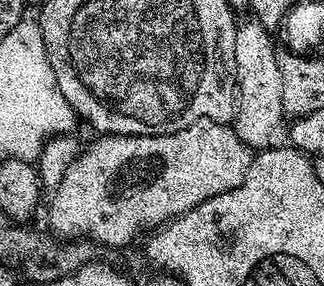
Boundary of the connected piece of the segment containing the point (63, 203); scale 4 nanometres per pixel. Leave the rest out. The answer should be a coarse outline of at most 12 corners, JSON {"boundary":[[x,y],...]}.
{"boundary":[[231,124],[95,139],[47,228],[120,249],[238,187]]}

